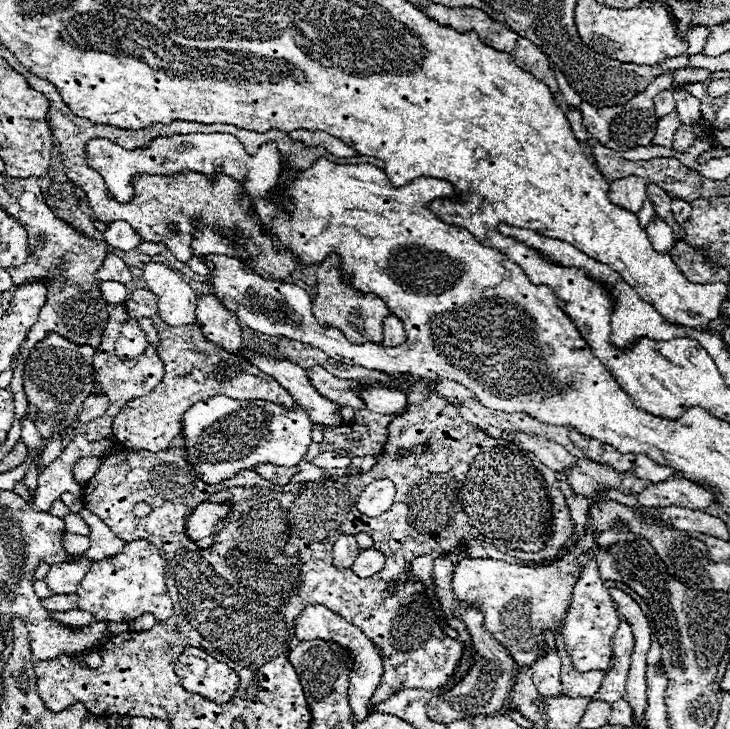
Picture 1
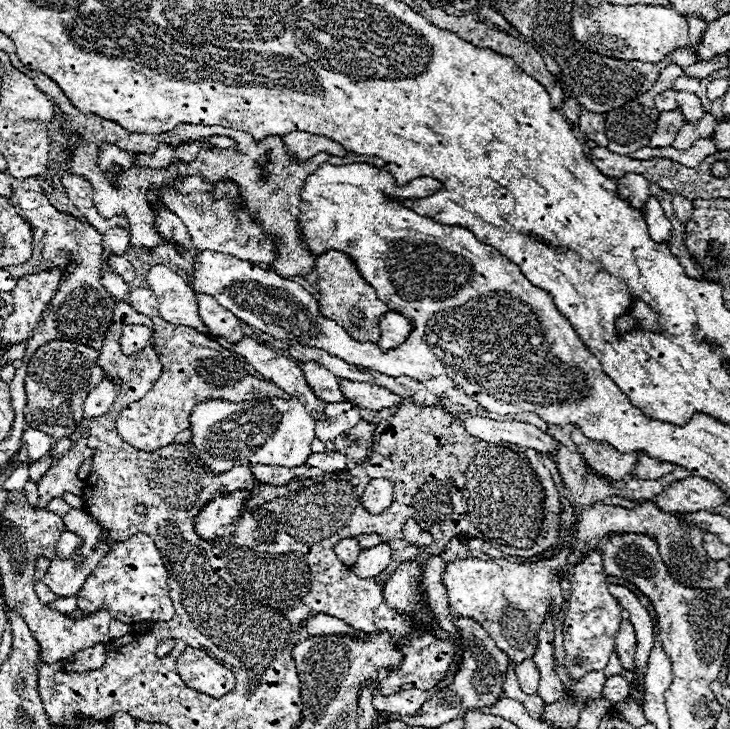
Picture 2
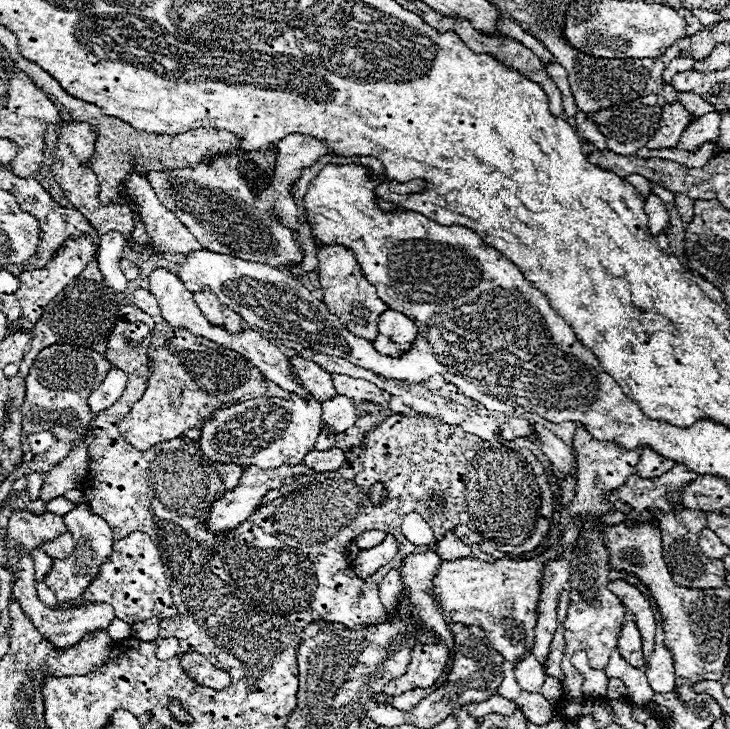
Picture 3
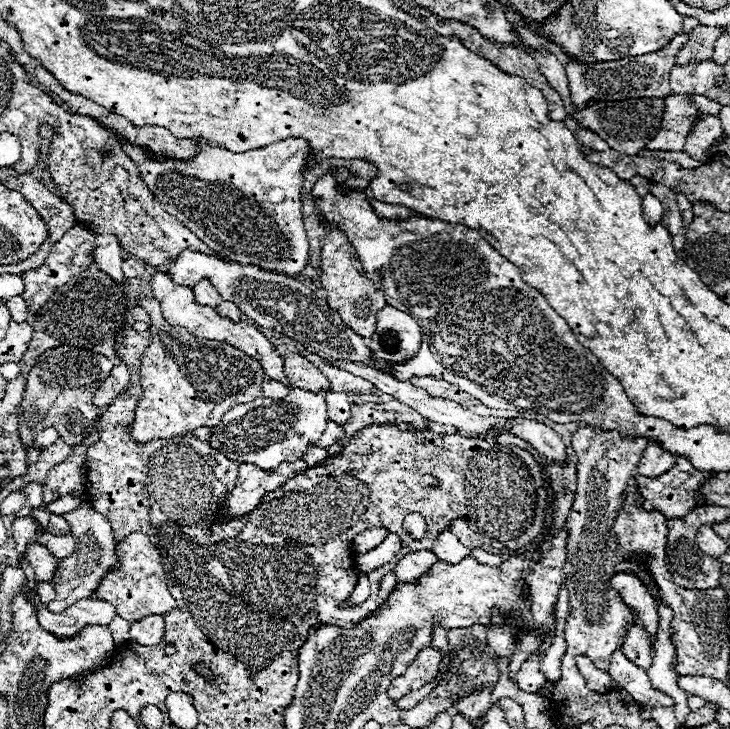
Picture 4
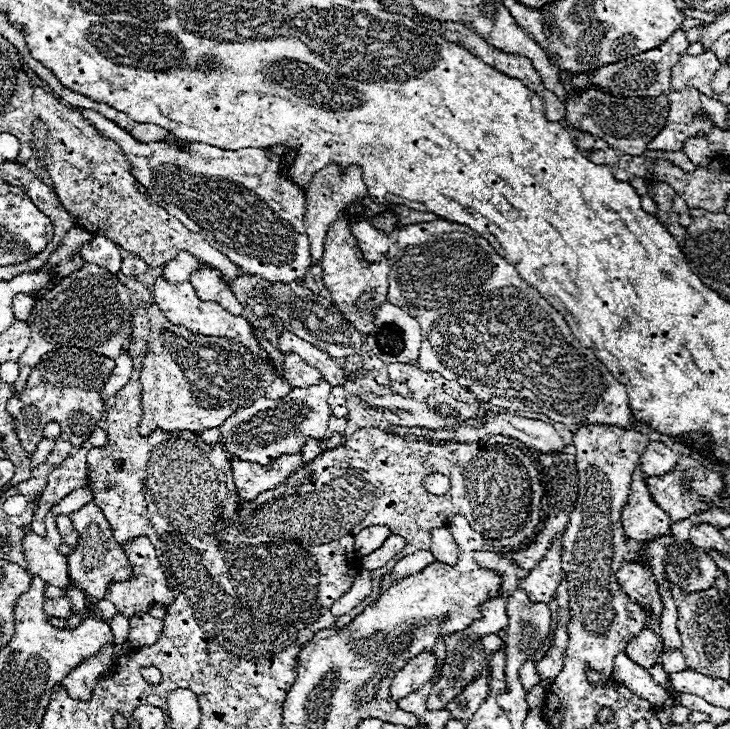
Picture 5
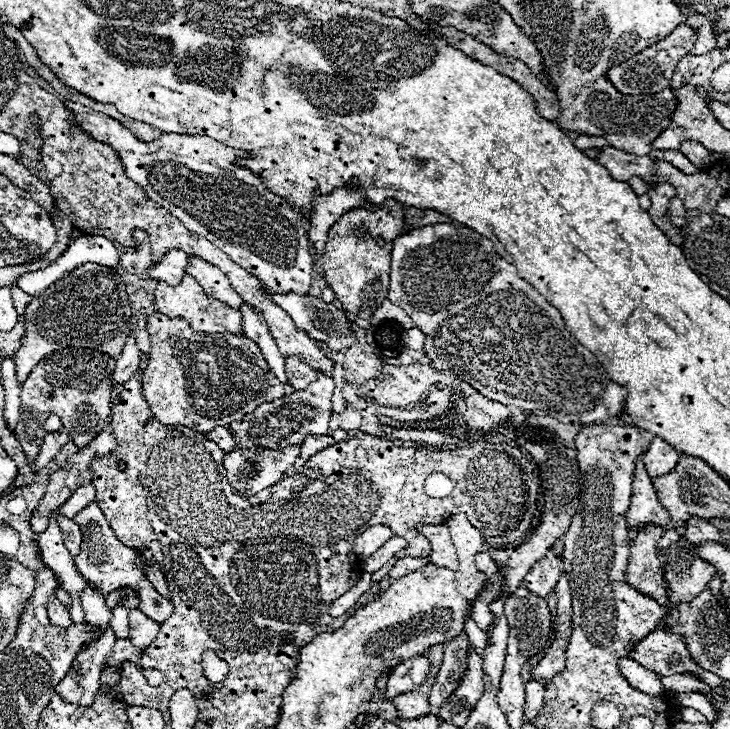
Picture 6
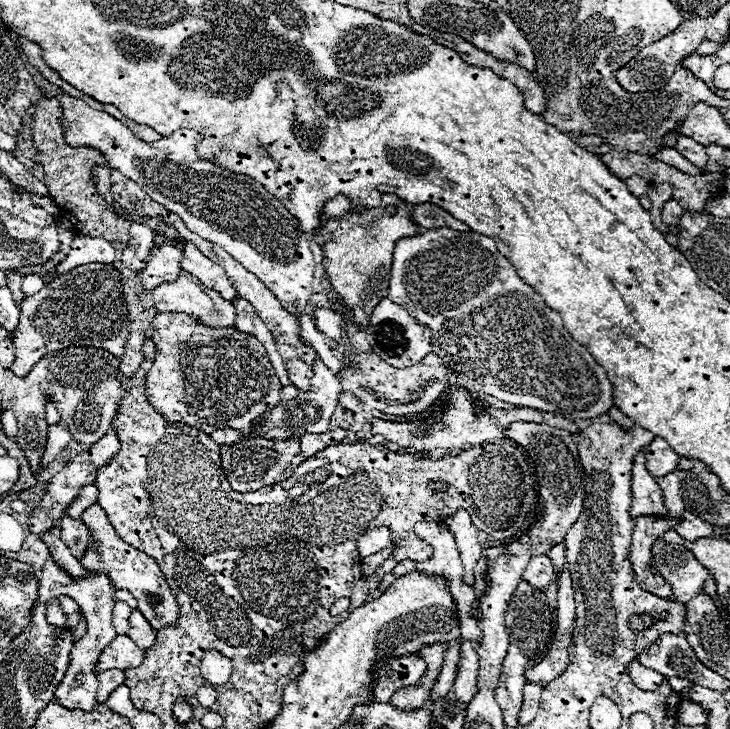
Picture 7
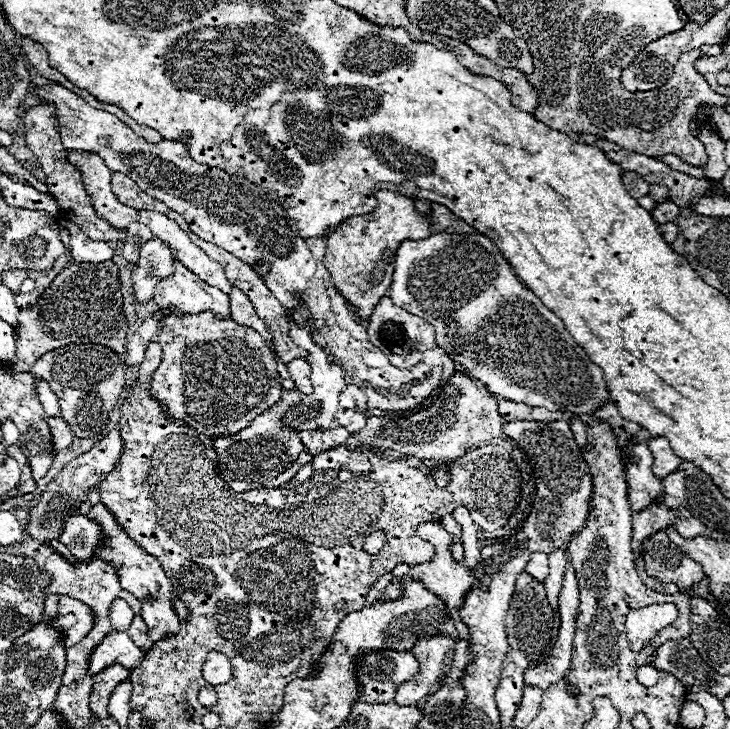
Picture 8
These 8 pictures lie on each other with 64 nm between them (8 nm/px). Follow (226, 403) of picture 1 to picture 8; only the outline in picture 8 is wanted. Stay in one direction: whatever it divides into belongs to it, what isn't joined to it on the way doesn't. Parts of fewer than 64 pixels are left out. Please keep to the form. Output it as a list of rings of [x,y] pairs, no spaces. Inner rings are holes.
[[[294,318],[288,320],[290,324],[290,336],[294,338],[294,342],[298,342],[300,348],[306,348],[308,350],[308,362],[312,366],[312,386],[314,386],[314,392],[304,396],[302,402],[296,404],[296,408],[286,414],[286,424],[288,426],[294,426],[296,430],[310,430],[310,428],[322,428],[322,426],[330,426],[336,410],[338,410],[338,394],[340,390],[344,388],[344,368],[342,364],[334,358],[332,364],[328,364],[328,352],[326,348],[322,348],[320,344],[316,344],[312,340],[312,330],[308,326],[298,326]]]

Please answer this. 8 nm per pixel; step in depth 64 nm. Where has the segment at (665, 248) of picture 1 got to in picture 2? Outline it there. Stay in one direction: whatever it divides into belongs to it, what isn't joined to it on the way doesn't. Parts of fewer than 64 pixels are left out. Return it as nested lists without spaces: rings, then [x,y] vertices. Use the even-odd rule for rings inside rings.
[[[650,196],[650,200],[644,206],[646,222],[648,222],[648,234],[656,243],[668,243],[670,239],[670,220],[666,218],[660,202]]]

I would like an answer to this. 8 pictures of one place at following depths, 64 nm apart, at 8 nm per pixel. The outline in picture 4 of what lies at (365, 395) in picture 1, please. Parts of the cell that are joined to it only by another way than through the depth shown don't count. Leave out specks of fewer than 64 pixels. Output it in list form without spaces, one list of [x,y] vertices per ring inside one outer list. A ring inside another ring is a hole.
[[[300,346],[300,354],[308,362],[318,366],[318,370],[322,370],[322,374],[326,374],[326,378],[330,380],[330,388],[332,390],[336,390],[336,392],[340,392],[340,390],[344,390],[344,392],[360,392],[360,394],[378,392],[380,394],[380,390],[376,390],[368,380],[364,380],[360,376],[354,376],[354,374],[350,374],[346,370],[340,370],[340,368],[336,368],[332,364],[326,364],[326,358],[318,356],[316,352],[308,352],[306,348]]]

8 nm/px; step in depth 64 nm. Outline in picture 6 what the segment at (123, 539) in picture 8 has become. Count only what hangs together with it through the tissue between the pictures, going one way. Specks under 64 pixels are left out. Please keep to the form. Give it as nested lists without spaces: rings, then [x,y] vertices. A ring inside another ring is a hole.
[[[96,502],[88,504],[84,510],[80,510],[74,520],[82,526],[82,532],[84,532],[84,540],[82,540],[82,550],[80,554],[74,558],[74,562],[78,562],[78,570],[82,570],[84,578],[88,584],[94,584],[94,586],[102,586],[102,594],[108,594],[116,588],[134,588],[138,592],[138,598],[140,598],[140,610],[154,622],[162,624],[166,622],[172,614],[174,614],[174,606],[172,606],[172,600],[160,596],[156,592],[156,588],[152,586],[152,582],[144,576],[144,570],[146,570],[146,562],[140,554],[136,554],[136,550],[128,548],[126,544],[122,544],[114,530],[110,528],[104,512],[98,508]]]

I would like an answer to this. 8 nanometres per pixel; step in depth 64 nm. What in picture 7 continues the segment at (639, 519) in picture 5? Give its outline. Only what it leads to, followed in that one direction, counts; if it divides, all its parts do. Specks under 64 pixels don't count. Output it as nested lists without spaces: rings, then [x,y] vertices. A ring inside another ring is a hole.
[[[640,450],[632,462],[632,508],[630,516],[648,516],[660,514],[666,516],[664,498],[658,482],[646,470],[646,450]]]

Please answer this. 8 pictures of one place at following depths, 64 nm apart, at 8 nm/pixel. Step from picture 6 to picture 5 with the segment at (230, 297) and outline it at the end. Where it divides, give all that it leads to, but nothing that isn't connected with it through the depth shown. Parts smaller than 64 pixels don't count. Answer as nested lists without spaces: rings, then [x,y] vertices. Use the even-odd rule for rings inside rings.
[[[202,264],[198,270],[192,272],[190,282],[194,282],[194,288],[198,290],[198,296],[202,300],[218,302],[218,304],[226,306],[226,310],[230,310],[232,314],[242,314],[244,312],[244,306],[238,302],[232,288],[222,280],[222,276],[216,268],[212,268],[208,264]]]

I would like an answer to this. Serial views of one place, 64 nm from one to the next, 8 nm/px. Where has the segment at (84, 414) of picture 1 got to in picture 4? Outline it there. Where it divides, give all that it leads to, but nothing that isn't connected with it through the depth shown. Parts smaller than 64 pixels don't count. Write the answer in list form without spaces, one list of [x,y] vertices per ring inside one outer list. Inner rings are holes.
[[[120,360],[120,362],[112,368],[112,374],[106,378],[106,382],[100,386],[100,390],[96,390],[96,394],[94,394],[94,404],[96,404],[98,408],[110,406],[110,404],[114,402],[114,398],[128,386],[128,378],[130,378],[128,366]]]

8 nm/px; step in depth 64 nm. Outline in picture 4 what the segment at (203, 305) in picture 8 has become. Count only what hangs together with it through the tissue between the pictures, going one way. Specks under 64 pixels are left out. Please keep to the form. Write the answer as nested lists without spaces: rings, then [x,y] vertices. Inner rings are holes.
[[[158,272],[154,278],[152,278],[152,294],[154,298],[160,302],[160,308],[164,312],[164,318],[166,322],[170,322],[172,326],[182,326],[186,328],[190,334],[194,336],[200,336],[200,338],[210,338],[210,340],[224,340],[224,342],[230,342],[234,346],[238,346],[240,350],[244,350],[246,354],[254,356],[254,360],[260,362],[260,366],[266,370],[266,374],[278,382],[286,382],[288,384],[288,378],[284,374],[284,358],[276,354],[274,346],[248,322],[244,320],[238,320],[238,322],[232,322],[230,318],[226,316],[220,316],[214,308],[210,306],[202,306],[194,300],[194,292],[188,288],[188,286],[176,286],[168,274],[164,272]]]

